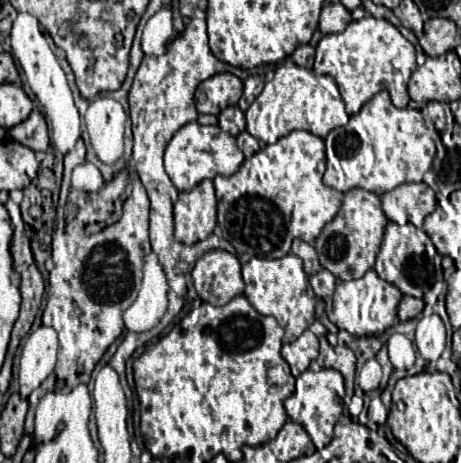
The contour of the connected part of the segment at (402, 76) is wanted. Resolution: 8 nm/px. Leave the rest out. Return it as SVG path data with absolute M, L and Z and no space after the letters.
M373 16L353 20L339 34L323 36L323 40L317 44L313 64L315 74L331 76L337 82L349 116L357 114L361 106L381 90L391 94L397 108L405 108L411 100L407 94L407 82L415 68L415 46L389 20L377 20Z

